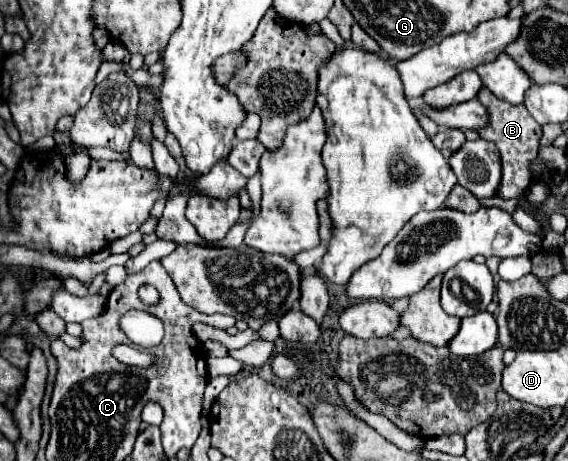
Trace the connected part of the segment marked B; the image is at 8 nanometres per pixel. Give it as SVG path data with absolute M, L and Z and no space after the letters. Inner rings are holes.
M485 87L479 91L477 99L483 101L483 105L489 111L489 125L479 135L485 141L493 141L501 153L503 181L501 181L497 197L501 197L501 199L523 197L527 193L527 187L531 185L531 163L538 156L542 136L541 126L530 115L526 107L511 105L511 103L500 100L491 91L487 91Z

